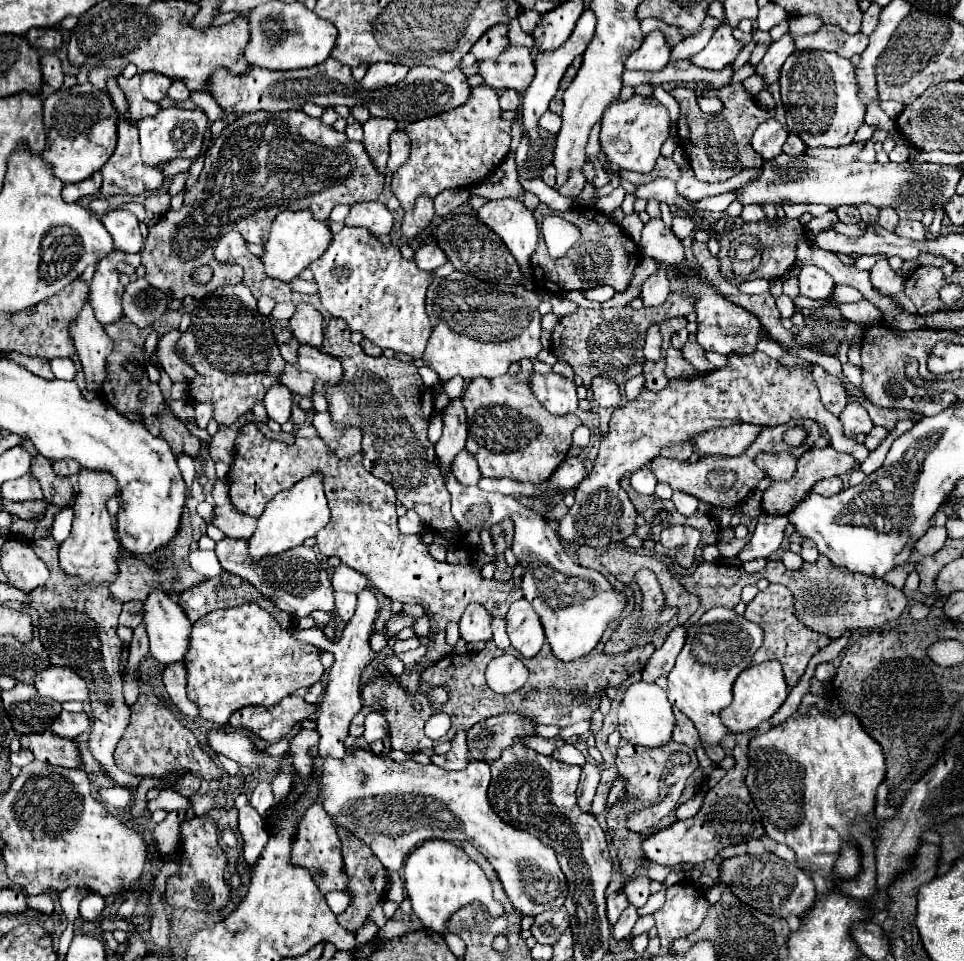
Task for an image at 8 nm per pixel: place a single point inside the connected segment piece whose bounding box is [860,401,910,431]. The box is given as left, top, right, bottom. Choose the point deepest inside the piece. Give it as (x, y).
(886, 417)

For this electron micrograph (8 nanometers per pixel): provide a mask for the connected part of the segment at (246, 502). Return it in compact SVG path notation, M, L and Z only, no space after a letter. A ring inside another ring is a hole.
M246 423L244 427L240 427L240 433L236 437L236 443L234 443L234 449L236 449L236 459L228 471L228 485L230 485L230 503L244 515L250 515L254 519L258 519L264 511L264 505L280 491L284 491L286 487L292 487L296 481L304 479L304 477L310 477L314 473L320 473L322 479L324 479L324 493L326 493L326 499L328 499L328 505L330 505L330 511L332 511L332 517L330 517L330 523L316 535L316 547L320 549L320 553L324 553L326 557L334 555L338 557L344 565L356 569L358 573L366 575L370 585L374 589L378 589L384 597L392 599L392 601L400 601L400 603L420 603L424 607L424 613L428 615L430 619L430 635L428 635L428 647L426 647L426 655L414 665L412 671L404 671L400 675L388 675L388 673L382 673L384 677L390 677L394 683L398 683L406 695L410 697L410 703L418 709L420 703L416 701L414 695L420 693L420 673L422 673L422 667L424 667L424 659L426 657L436 657L436 659L442 659L444 655L450 655L452 653L452 647L446 643L446 637L444 637L444 629L450 622L459 622L464 609L470 605L470 603L480 603L488 609L488 613L492 617L506 617L508 613L508 607L518 601L522 597L522 591L520 591L520 583L518 581L508 581L508 583L500 583L500 581L494 581L494 579L482 579L480 571L474 567L474 565L468 565L468 567L460 567L460 565L450 565L450 563L440 563L436 561L430 553L428 553L428 547L422 543L422 537L420 535L406 535L398 529L398 515L396 515L396 493L394 489L384 483L382 479L378 477L372 477L362 461L364 461L364 455L358 453L350 459L338 459L332 451L328 451L322 443L322 439L316 435L316 429L312 425L302 425L296 433L294 433L296 441L294 445L284 445L280 441L268 441L262 431L256 427L256 423Z

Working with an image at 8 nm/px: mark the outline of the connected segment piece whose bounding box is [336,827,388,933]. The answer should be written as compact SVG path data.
M338 827L338 835L342 841L342 859L344 859L344 873L348 875L348 893L350 893L350 905L344 913L340 913L336 919L342 927L348 927L348 931L358 931L366 919L368 913L386 899L386 885L388 885L388 873L386 867L376 859L376 855L372 853L372 849L358 839L354 833L350 833L348 829L340 829Z

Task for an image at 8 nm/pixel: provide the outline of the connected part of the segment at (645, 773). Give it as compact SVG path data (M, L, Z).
M670 741L654 749L632 745L632 743L618 747L616 765L618 765L618 773L626 779L624 791L642 801L656 799L658 781L664 773L668 757L674 751L688 751L688 747L676 741Z

